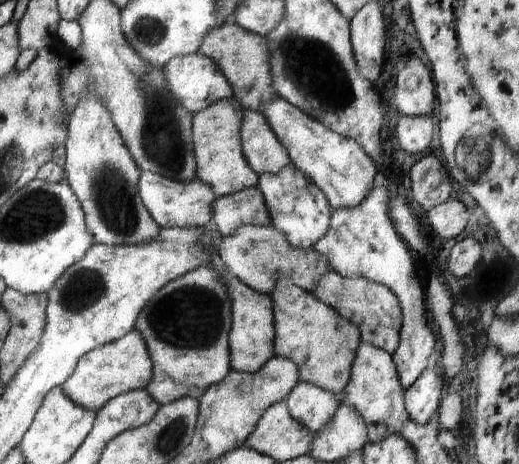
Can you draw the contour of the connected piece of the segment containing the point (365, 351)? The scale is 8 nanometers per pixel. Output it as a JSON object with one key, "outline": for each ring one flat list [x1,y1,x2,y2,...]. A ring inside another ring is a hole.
{"outline":[[362,343,353,363,350,383,340,395,341,403,347,403,361,413,363,421,366,422,367,435,371,443,400,434,402,428,411,420,405,403,406,387,402,385,397,366,393,365,393,362,394,359,391,359,387,350]]}

